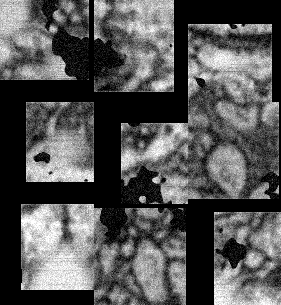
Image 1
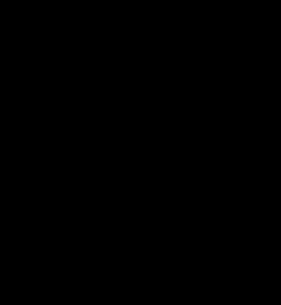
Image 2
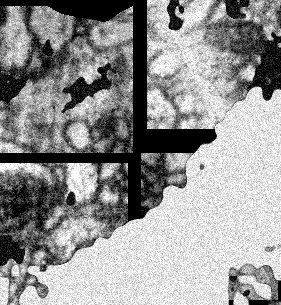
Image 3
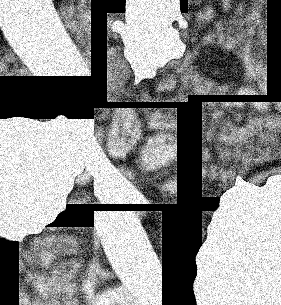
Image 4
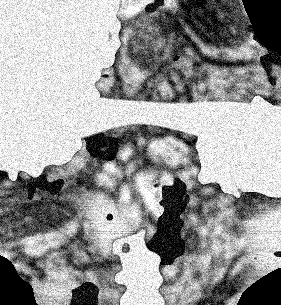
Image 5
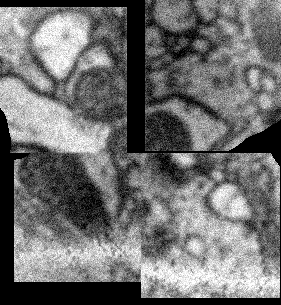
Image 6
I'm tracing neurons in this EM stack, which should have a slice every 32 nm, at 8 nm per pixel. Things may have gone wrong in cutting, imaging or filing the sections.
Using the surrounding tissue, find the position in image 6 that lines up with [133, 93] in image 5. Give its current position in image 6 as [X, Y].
[106, 44]

